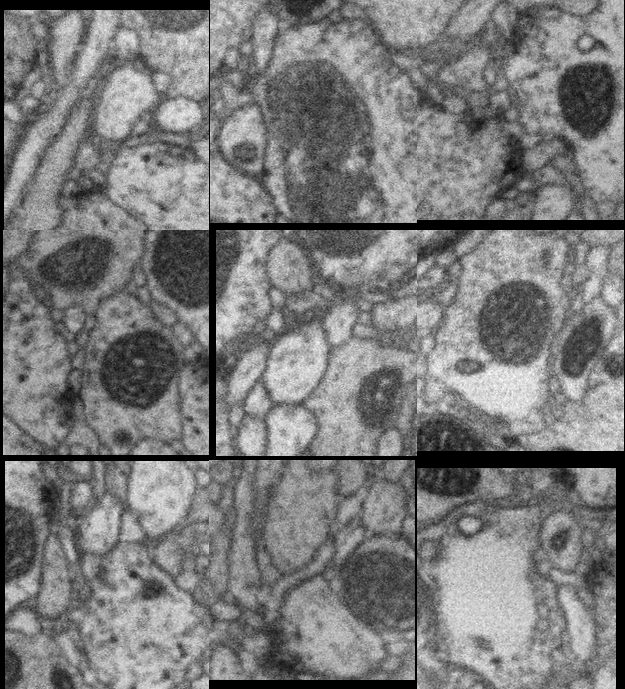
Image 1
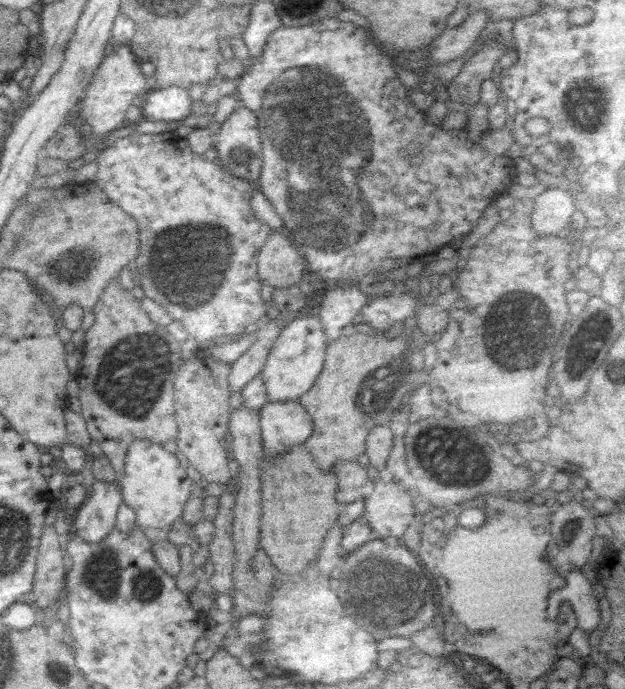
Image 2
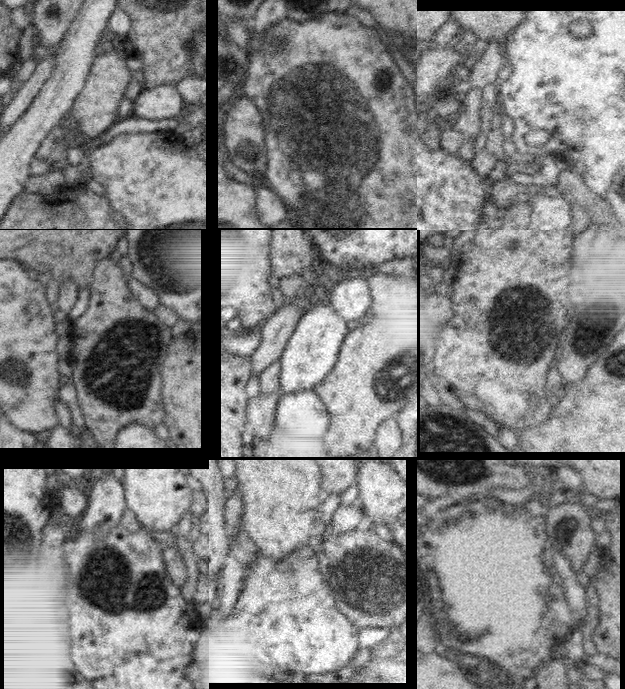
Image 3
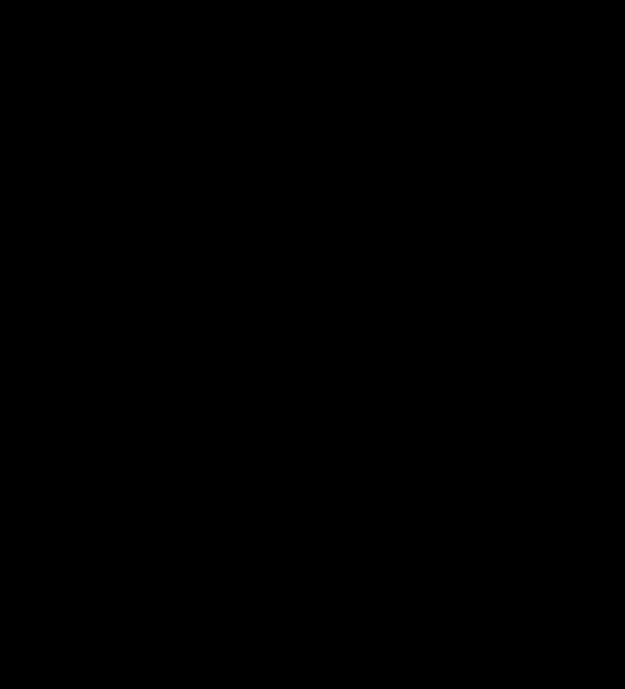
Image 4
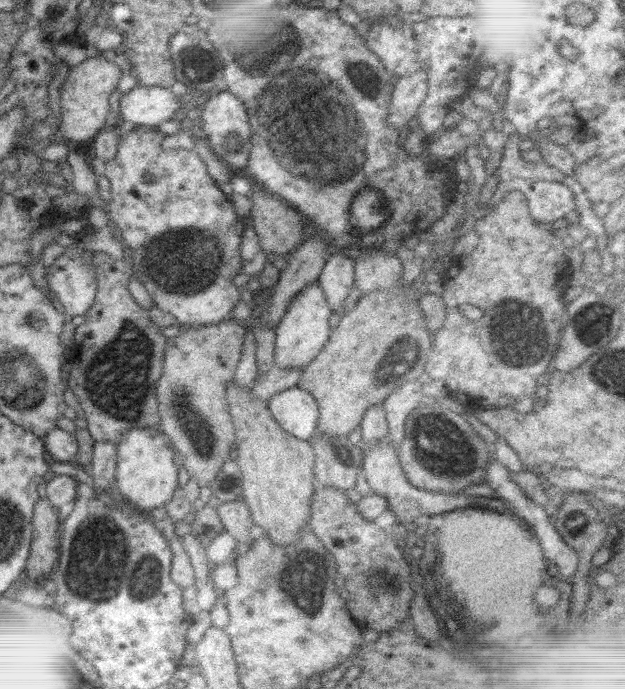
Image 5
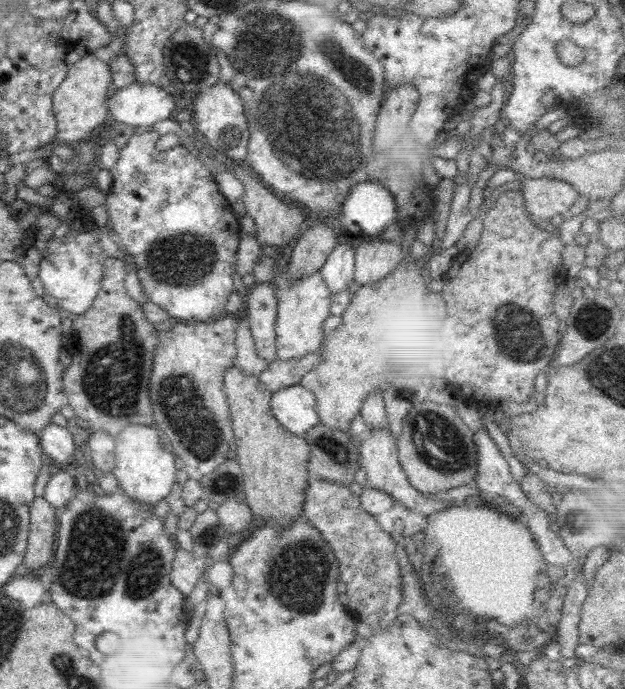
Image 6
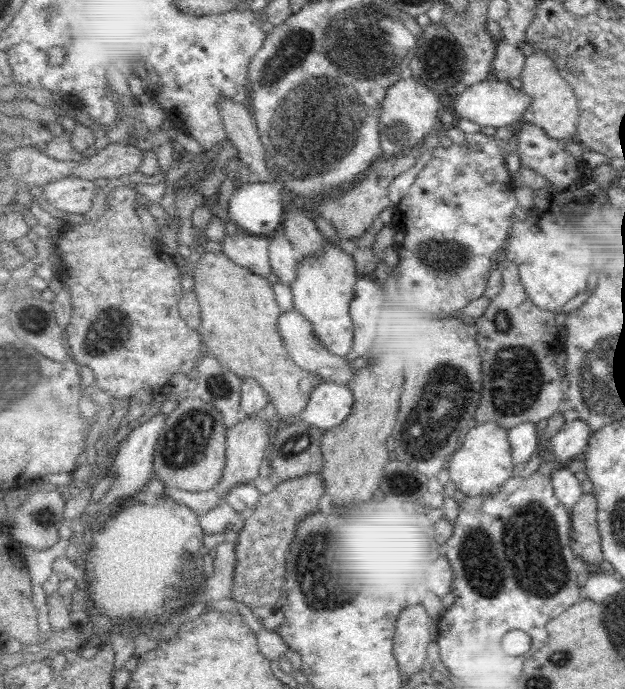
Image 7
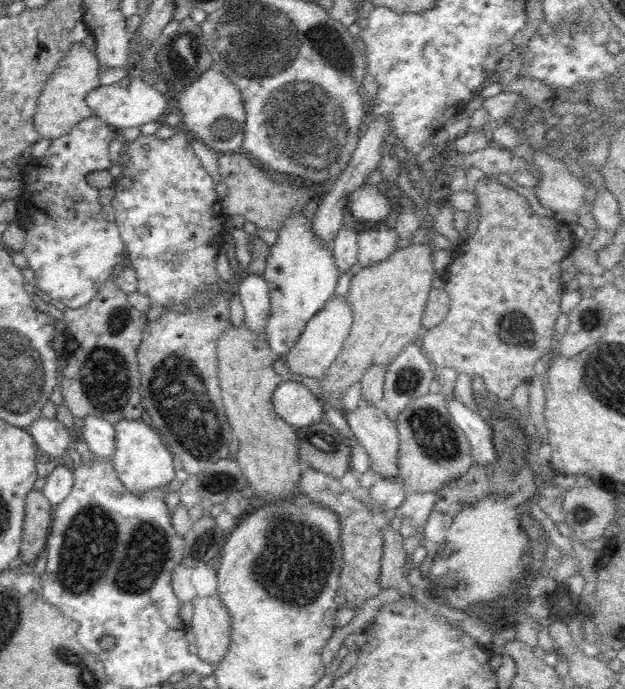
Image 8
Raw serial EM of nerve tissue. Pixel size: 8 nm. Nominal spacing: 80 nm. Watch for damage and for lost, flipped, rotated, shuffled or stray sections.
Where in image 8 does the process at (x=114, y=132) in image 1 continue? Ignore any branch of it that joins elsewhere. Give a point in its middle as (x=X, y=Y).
(x=62, y=104)

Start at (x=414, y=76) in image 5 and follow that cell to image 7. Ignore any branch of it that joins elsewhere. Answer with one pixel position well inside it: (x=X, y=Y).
(x=240, y=129)

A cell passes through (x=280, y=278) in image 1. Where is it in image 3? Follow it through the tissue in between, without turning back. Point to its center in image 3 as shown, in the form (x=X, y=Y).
(x=292, y=250)

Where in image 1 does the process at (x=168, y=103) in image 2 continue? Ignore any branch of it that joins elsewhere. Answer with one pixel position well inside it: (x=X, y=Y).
(x=182, y=115)

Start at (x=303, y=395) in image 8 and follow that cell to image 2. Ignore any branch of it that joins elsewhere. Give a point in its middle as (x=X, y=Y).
(x=286, y=425)

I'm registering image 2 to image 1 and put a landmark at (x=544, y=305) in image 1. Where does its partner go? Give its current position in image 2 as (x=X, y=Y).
(x=546, y=313)

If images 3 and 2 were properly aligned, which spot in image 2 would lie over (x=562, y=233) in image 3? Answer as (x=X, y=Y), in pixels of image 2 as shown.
(x=559, y=240)

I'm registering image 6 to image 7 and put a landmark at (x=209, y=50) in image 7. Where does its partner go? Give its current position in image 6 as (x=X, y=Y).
(x=415, y=50)

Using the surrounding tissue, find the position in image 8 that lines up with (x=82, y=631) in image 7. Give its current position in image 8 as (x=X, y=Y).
(x=542, y=631)

